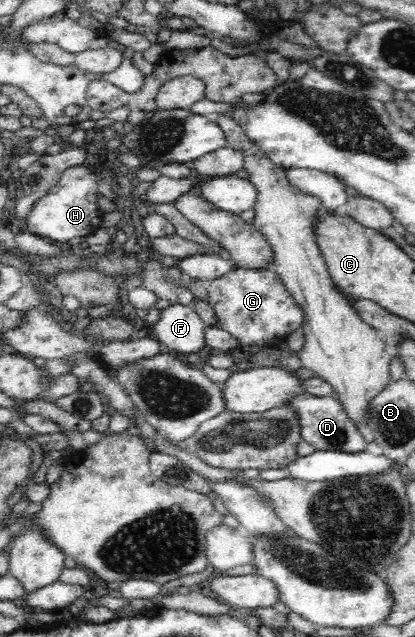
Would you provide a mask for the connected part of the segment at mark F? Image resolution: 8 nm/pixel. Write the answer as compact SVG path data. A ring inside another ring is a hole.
M171 302L170 306L161 309L159 320L149 328L155 331L155 339L159 339L167 350L179 351L179 355L185 359L206 347L204 321L188 305Z

